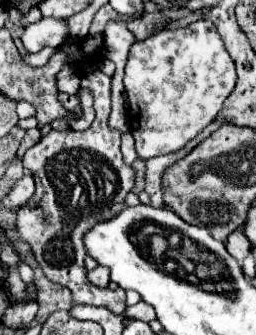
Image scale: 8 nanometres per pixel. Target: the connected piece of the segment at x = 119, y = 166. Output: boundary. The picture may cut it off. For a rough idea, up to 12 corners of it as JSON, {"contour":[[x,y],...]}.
{"contour":[[82,77],[94,123],[22,157],[18,233],[72,307],[120,315],[86,279],[84,235],[126,209],[136,173],[108,125],[110,77]]}

